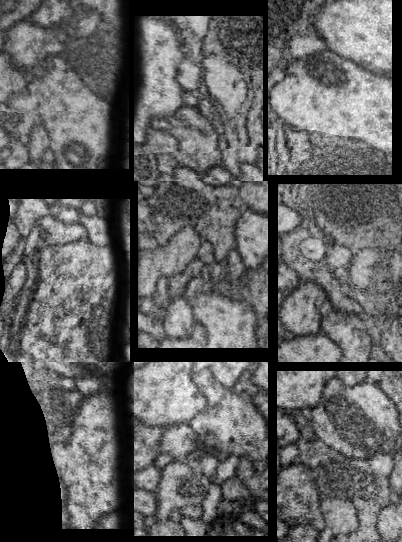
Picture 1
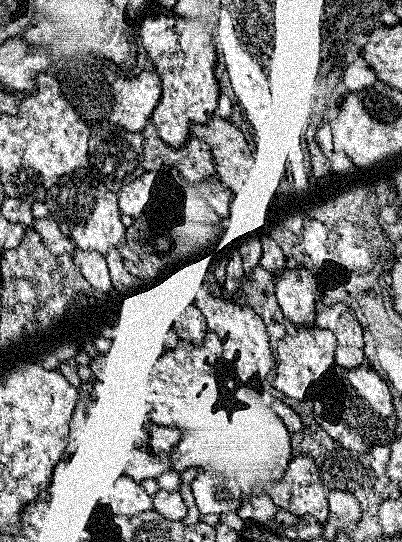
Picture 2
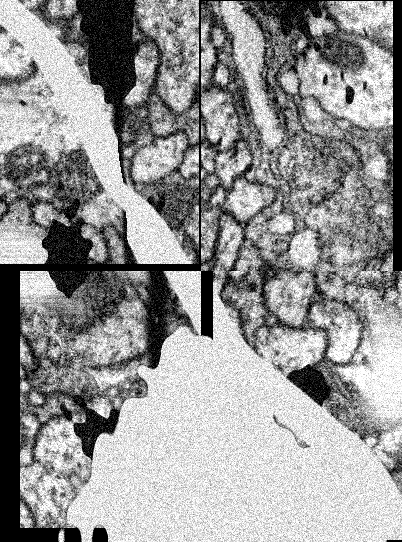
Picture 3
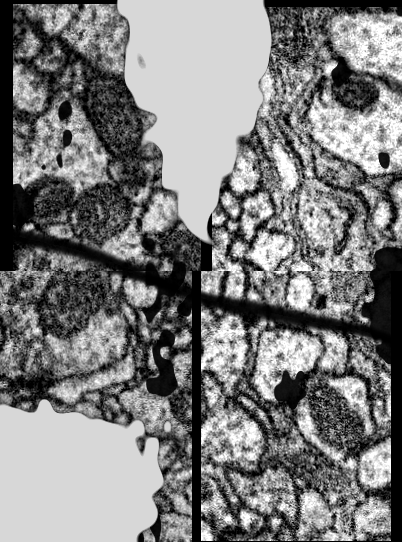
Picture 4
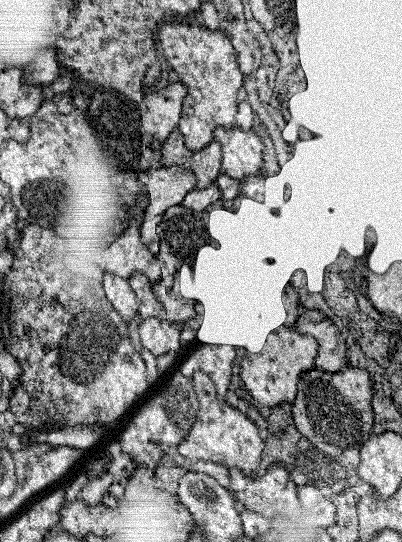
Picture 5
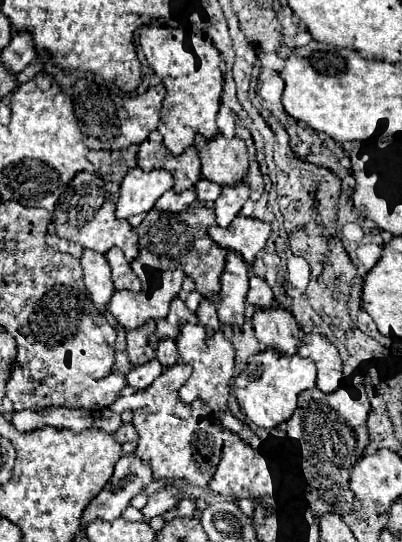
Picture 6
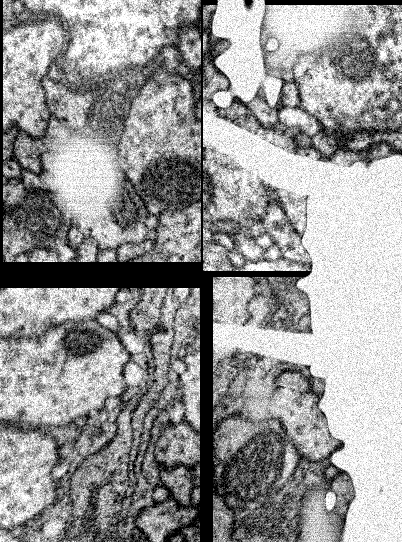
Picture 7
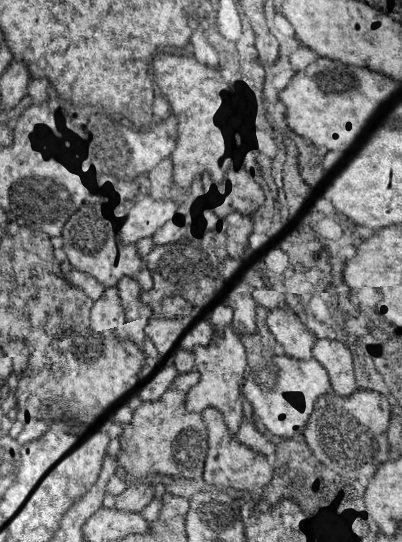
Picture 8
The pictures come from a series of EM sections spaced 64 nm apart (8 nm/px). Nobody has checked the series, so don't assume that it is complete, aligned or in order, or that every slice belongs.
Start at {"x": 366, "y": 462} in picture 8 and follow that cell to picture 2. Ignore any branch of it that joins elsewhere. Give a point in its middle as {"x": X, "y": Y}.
{"x": 357, "y": 409}

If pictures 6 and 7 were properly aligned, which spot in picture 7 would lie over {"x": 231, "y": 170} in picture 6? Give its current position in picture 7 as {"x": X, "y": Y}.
{"x": 173, "y": 448}

